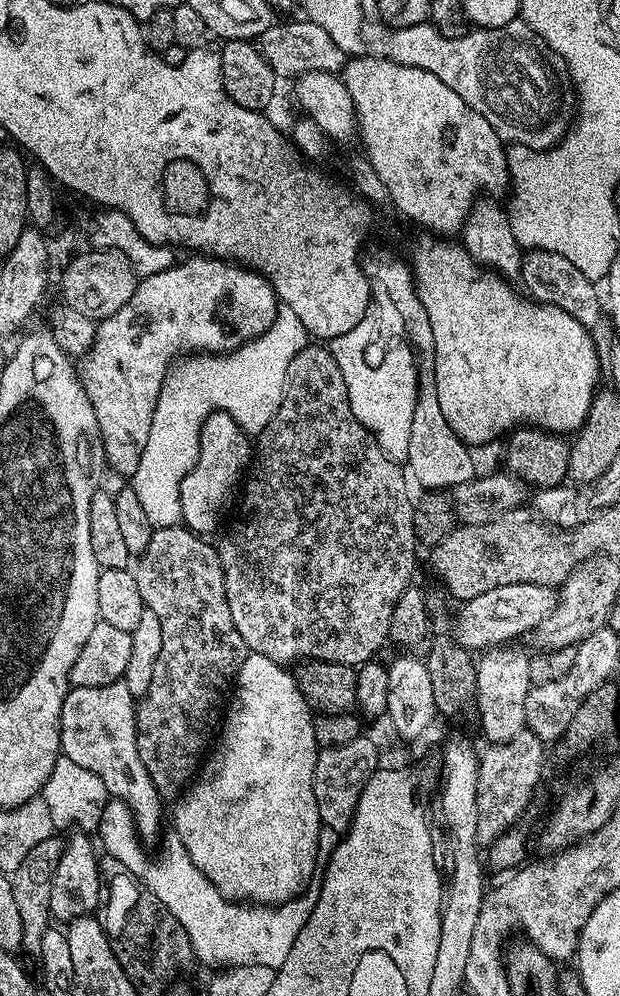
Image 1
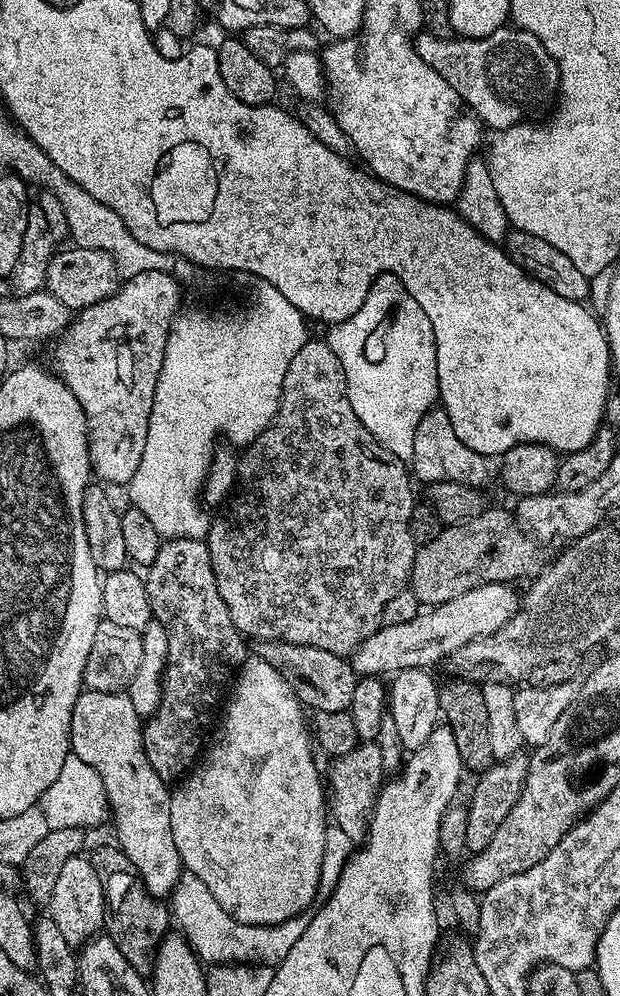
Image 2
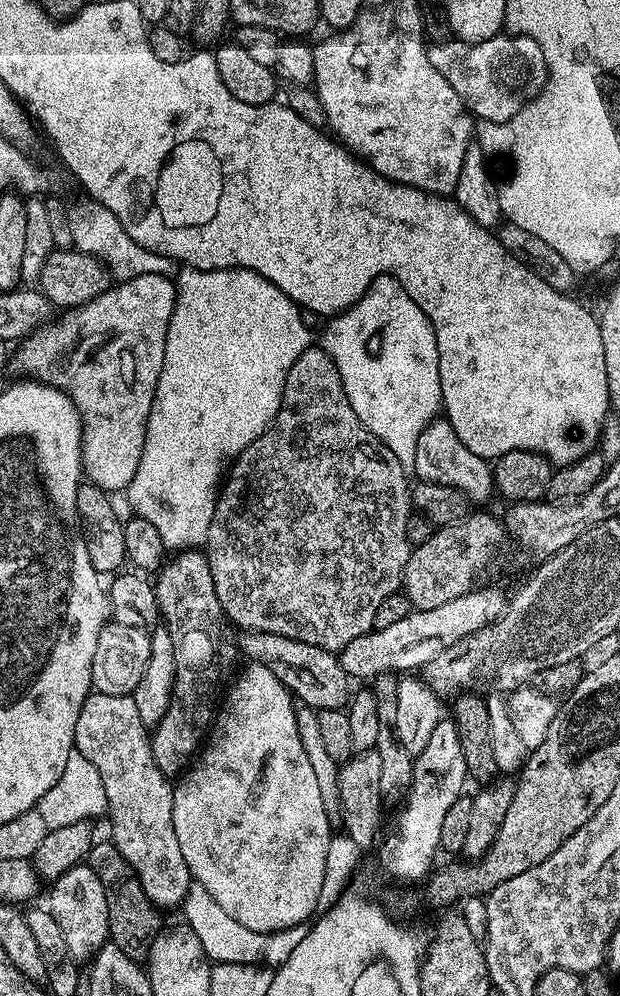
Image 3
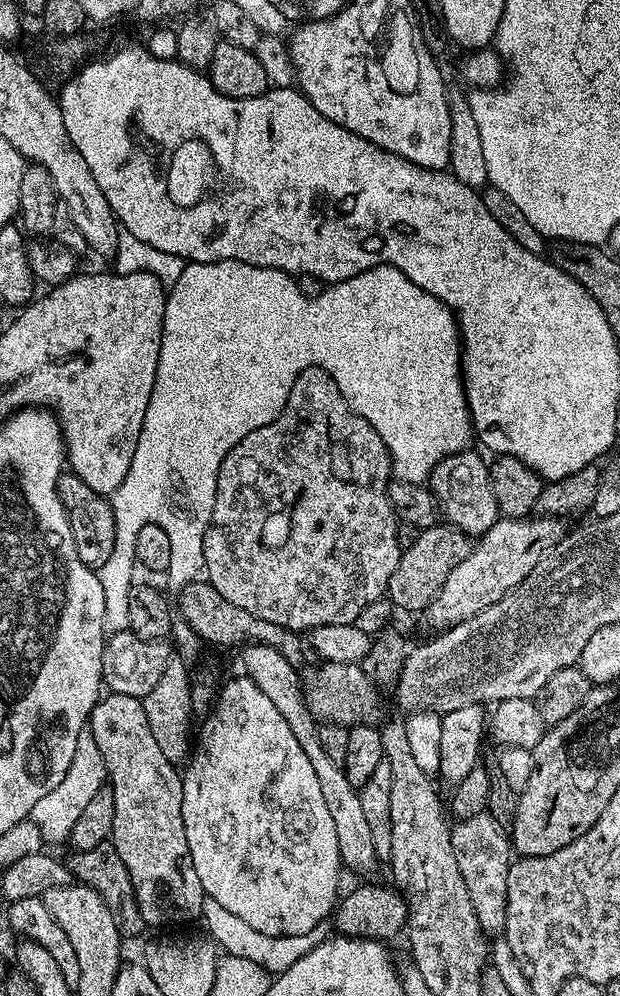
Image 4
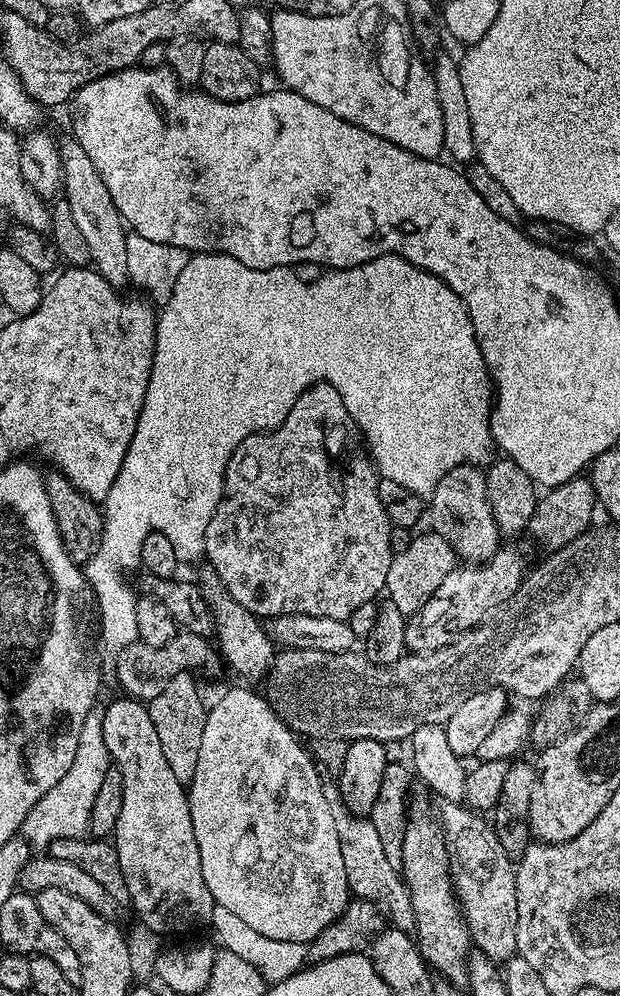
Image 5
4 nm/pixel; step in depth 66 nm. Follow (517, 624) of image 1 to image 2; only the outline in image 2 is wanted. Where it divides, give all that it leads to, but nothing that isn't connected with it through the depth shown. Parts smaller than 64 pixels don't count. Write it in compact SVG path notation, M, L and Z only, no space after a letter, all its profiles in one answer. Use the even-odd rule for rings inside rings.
M511 583L483 584L445 604L421 611L410 622L399 626L381 626L350 654L352 669L357 677L387 677L407 668L428 668L443 661L454 650L483 636L494 634L520 609L522 600Z

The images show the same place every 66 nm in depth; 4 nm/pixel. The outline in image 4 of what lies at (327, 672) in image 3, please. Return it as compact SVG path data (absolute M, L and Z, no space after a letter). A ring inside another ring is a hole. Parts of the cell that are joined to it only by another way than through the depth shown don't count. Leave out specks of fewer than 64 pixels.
M206 580L190 582L183 586L176 601L176 608L180 617L189 624L191 630L204 641L216 646L245 645L250 641L270 645L276 649L292 665L299 665L305 654L308 654L307 643L299 633L288 628L278 626L276 623L266 622L257 616L251 615L246 610L239 610L238 606L226 602L218 590Z

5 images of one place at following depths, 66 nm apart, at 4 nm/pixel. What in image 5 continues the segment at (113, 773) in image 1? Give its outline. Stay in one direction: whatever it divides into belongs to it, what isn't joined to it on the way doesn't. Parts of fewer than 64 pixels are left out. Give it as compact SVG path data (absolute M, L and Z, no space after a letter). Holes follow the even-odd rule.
M123 699L103 709L102 736L124 783L114 845L125 875L130 906L139 920L158 934L205 927L211 923L215 900L206 886L206 878L202 878L202 858L198 858L188 793L170 771L166 754L162 754L162 742L158 742L158 730L150 722L147 703Z

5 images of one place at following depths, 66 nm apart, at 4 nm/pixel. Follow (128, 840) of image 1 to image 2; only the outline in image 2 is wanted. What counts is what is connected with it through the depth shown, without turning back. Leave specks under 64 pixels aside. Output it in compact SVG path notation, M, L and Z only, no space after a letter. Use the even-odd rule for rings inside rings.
M181 875L180 883L170 896L170 912L178 923L179 931L188 937L197 957L205 965L218 964L281 964L290 954L294 942L302 938L302 930L306 930L309 922L307 915L301 914L274 926L254 926L243 924L234 919L218 902L214 902L214 894L198 882L196 876Z

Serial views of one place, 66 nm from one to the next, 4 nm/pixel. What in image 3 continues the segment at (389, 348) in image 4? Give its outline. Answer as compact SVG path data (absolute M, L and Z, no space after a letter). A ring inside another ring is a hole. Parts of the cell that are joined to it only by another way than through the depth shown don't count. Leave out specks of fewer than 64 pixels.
M184 266L179 269L174 283L176 301L172 307L170 322L166 330L166 350L162 358L162 374L158 374L154 402L150 406L150 418L146 422L146 442L142 446L142 458L138 462L138 470L134 470L134 478L128 484L126 497L128 496L129 506L133 508L131 511L135 515L146 518L146 522L151 522L158 529L158 534L162 534L165 549L196 550L208 539L210 522L214 518L216 509L218 489L221 487L226 465L245 446L254 442L254 438L261 436L272 425L272 420L278 414L282 402L286 374L290 370L290 366L294 366L294 362L310 347L310 341L308 341L308 328L304 325L305 313L300 305L295 304L278 285L254 270L249 268L198 270ZM385 274L371 281L371 283L355 297L354 302L349 303L339 314L333 315L330 321L332 321L332 328L328 328L324 332L322 348L328 353L328 356L334 362L334 366L340 370L342 386L346 390L346 398L350 398L350 406L354 406L354 414L360 416L361 422L365 424L383 444L394 449L394 458L398 458L398 462L402 462L402 466L405 470L411 469L416 463L415 451L417 444L420 443L429 425L439 417L436 415L442 412L439 346L437 344L437 332L432 320L429 319L423 309L416 305L414 298L410 298L410 294L406 294L404 287L402 287L393 276Z

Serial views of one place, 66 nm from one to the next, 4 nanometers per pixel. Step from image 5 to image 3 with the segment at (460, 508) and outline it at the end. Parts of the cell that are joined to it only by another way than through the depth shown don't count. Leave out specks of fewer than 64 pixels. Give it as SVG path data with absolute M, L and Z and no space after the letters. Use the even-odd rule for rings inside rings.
M436 422L425 431L416 446L415 475L421 480L429 480L431 484L441 484L453 488L465 501L484 504L494 496L494 472L489 461L483 460L474 450L470 450L454 434L448 422Z

